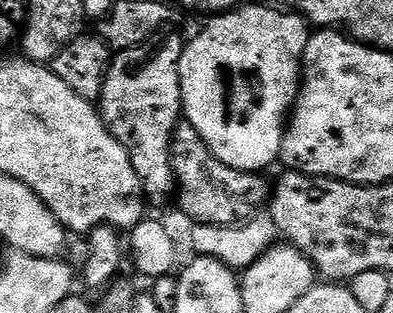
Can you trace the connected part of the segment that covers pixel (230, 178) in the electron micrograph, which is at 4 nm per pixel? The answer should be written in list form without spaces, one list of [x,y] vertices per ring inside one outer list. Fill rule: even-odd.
[[[181,121],[172,134],[172,168],[176,174],[180,207],[192,218],[193,224],[205,223],[206,225],[231,227],[263,212],[269,202],[270,183],[263,179],[265,177],[263,174],[254,171],[239,171],[222,161],[218,161],[212,150],[206,145],[202,133],[198,133],[198,129],[194,129],[194,125],[187,121]]]

